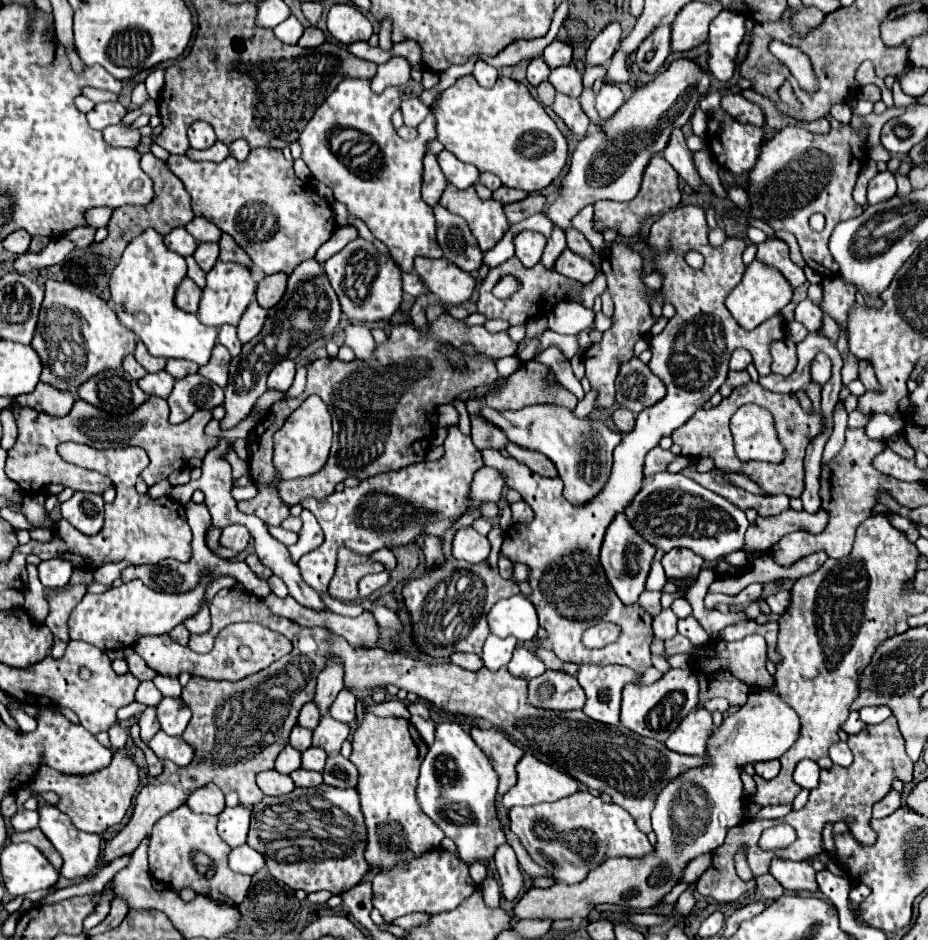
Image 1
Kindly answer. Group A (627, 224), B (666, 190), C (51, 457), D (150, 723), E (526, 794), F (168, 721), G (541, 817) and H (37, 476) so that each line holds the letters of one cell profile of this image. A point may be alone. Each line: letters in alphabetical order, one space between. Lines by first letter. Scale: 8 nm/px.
A B
C H
D
E
F
G

